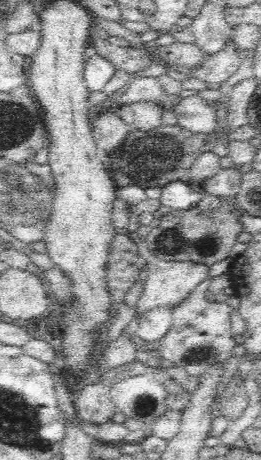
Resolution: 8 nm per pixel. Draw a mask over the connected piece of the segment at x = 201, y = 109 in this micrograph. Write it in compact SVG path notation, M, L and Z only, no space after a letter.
M200 94L180 101L173 112L178 119L178 125L192 134L209 136L216 132L219 120L209 104L200 98Z

